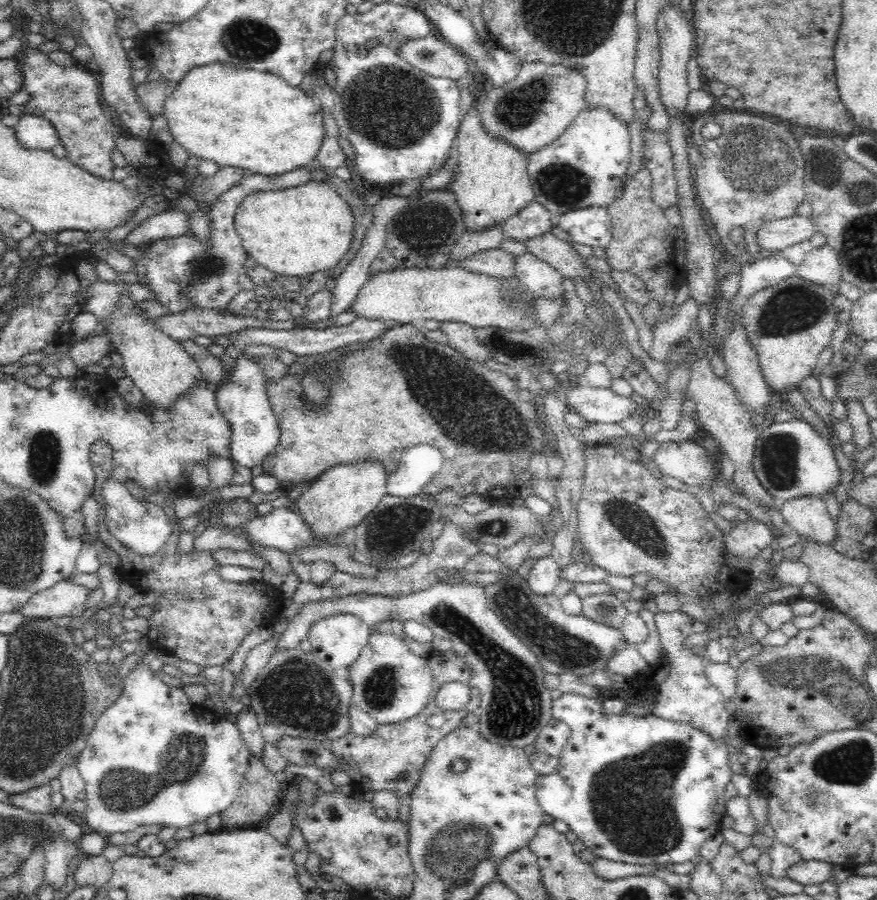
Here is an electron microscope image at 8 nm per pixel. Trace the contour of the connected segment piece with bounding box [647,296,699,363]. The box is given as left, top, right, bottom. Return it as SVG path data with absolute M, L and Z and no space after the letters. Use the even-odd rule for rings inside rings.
M688 296L678 307L676 315L669 319L660 317L655 323L653 345L647 352L648 356L658 362L666 363L669 358L670 345L678 344L680 338L688 334L688 330L696 322L698 310L699 304L692 296Z

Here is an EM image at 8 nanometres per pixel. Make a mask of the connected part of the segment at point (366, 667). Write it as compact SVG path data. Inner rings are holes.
M385 629L384 632L381 630L372 630L370 637L368 638L368 641L366 643L366 646L360 650L360 654L358 654L358 658L354 660L350 666L348 666L347 670L347 679L348 683L352 686L353 692L351 697L351 702L356 705L356 707L359 707L364 712L367 712L370 714L370 716L373 716L374 719L376 719L376 722L378 724L390 724L390 722L402 722L402 720L408 720L409 718L412 718L412 716L416 716L418 712L420 712L422 709L426 707L426 704L428 704L429 699L434 694L434 686L433 686L433 676L432 671L429 667L429 661L428 658L422 658L421 656L416 656L408 647L407 644L404 643L404 640L402 638L396 637L394 633L392 633L389 629Z

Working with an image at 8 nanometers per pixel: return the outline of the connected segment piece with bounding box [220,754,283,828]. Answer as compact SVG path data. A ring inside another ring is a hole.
M251 754L236 798L220 813L224 824L222 828L250 826L260 822L281 800L282 793L281 782L276 779L275 773L268 771L262 758Z

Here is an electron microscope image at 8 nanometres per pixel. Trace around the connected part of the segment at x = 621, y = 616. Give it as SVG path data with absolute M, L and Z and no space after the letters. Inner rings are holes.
M594 594L581 600L583 614L586 617L611 628L620 629L629 613L624 602L613 594Z

